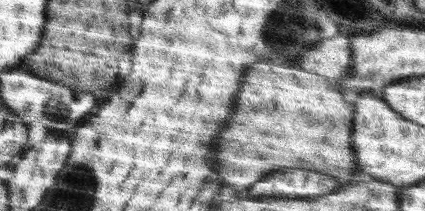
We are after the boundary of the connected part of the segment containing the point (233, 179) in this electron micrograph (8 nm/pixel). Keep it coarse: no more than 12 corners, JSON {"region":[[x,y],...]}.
{"region":[[253,64],[215,148],[245,191],[282,168],[358,170],[354,105],[327,78]]}

